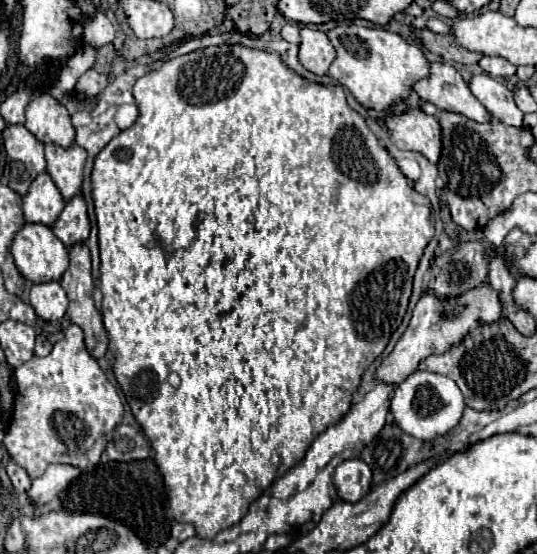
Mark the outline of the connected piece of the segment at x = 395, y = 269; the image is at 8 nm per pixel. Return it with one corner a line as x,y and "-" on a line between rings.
218,45
218,47
206,47
206,49
192,51
188,55
182,55
182,57
176,57
176,59
164,63
156,71
150,71
144,77
140,77
134,85
134,101
136,101
138,113
140,113
136,123
130,129
120,131
118,137
114,137
96,155
94,169
92,169
92,199
94,199
94,213
98,219
98,241
100,241
100,291
104,295
102,317
104,317
104,327
106,327
108,337
110,337
110,345
114,345
114,349
116,349
116,365
114,365
116,381
122,387
136,421
140,423
144,435
148,437
148,441
154,449
156,465
164,477
164,483
168,485
168,515
172,519
176,519
178,523
192,523
198,531
196,533
198,537
214,537
222,529
228,529
228,527
240,523
240,519
244,517
244,513
248,511
252,501
256,501
264,493
264,489
268,489
276,479
284,477
284,473
288,473
288,469
292,469
292,465
296,465
296,461
302,461
304,453
310,449
312,441
320,433
324,433
324,429
338,423
344,417
344,413
350,409
352,393
360,385
364,369
384,351
392,331
398,329
398,325
402,323
402,317
406,313
408,297
412,293
414,271
418,267
418,261
422,257
424,247
434,237
434,223
430,217
430,201
410,187
408,179
396,167
394,159
388,155
384,145
380,145
378,137
370,131
366,121
356,111
350,109
350,105
346,103
344,89
340,85
322,87
318,83
304,81
292,69
286,67
286,63
282,61
282,57
278,53
268,53
268,51
252,49
246,45

